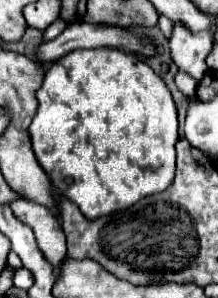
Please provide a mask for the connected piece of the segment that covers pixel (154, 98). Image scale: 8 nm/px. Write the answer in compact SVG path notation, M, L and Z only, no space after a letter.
M76 49L52 63L36 97L40 107L30 125L36 159L56 191L74 201L86 219L130 209L142 197L162 193L162 189L170 187L176 173L176 105L164 81L146 63L118 49Z

